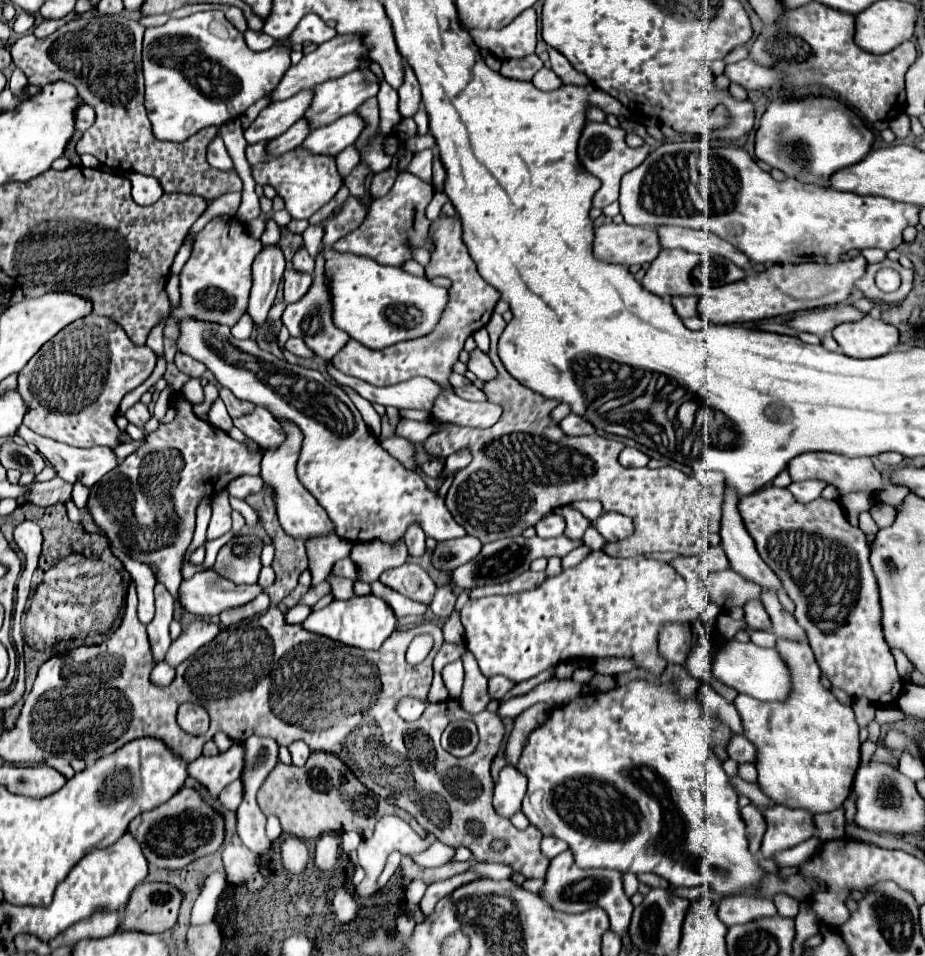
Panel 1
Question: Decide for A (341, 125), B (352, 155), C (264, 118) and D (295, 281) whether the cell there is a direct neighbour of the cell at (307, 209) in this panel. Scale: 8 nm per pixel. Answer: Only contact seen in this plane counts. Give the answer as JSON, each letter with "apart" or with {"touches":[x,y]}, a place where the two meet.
{"A":{"touches":[316,153]},"B":{"touches":[337,168]},"C":{"touches":[258,141]},"D":"apart"}

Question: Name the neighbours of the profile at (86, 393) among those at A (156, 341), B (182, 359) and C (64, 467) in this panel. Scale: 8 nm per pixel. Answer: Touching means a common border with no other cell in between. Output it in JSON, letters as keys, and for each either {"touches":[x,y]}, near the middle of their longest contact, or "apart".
{"A":{"touches":[152,351]},"B":"apart","C":{"touches":[64,443]}}

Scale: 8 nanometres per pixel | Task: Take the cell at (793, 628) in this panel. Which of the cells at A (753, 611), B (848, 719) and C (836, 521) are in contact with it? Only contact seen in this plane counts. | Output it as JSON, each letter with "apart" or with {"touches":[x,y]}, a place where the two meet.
{"A":{"touches":[767,612]},"B":{"touches":[792,640]},"C":{"touches":[801,626]}}

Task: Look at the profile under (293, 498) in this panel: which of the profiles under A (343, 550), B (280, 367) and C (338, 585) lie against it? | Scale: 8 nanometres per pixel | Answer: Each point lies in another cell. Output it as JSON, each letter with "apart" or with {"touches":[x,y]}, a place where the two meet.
{"A":{"touches":[318,536]},"B":{"touches":[297,473]},"C":"apart"}

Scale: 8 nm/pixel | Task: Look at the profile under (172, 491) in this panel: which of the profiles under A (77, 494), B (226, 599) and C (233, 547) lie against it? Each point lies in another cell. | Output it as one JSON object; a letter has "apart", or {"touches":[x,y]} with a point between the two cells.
{"A":{"touches":[87,500]},"B":{"touches":[178,588]},"C":"apart"}

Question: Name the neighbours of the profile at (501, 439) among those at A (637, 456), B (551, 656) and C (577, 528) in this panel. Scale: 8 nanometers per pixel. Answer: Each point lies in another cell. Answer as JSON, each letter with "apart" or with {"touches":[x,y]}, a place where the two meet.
{"A":{"touches":[628,466]},"B":{"touches":[622,557]},"C":{"touches":[562,506]}}

